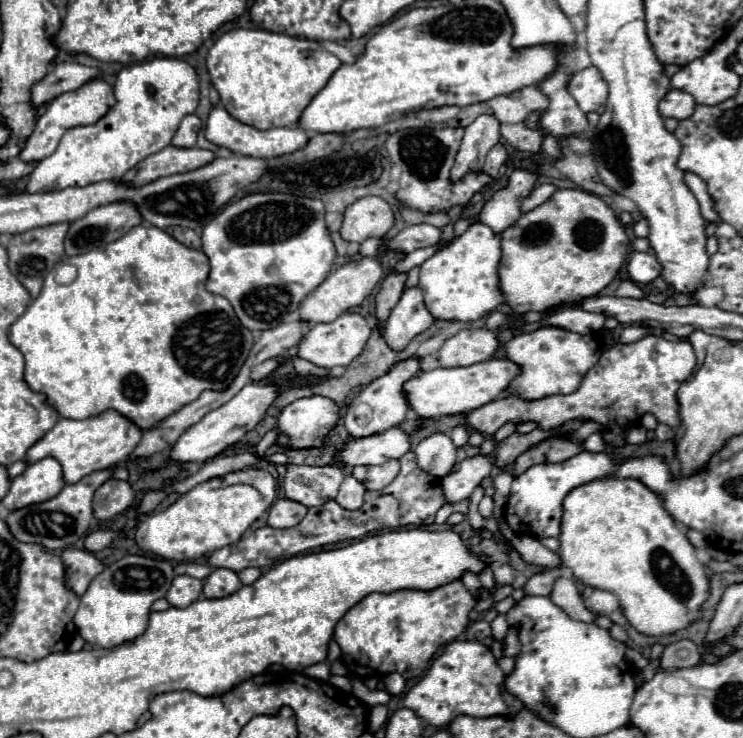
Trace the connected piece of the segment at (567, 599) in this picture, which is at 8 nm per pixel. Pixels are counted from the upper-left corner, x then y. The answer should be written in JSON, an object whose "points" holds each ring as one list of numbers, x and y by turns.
{"points":[[559,578,553,586,553,592,549,596,569,618,581,620,581,622,593,622,595,614,589,612,583,604,583,598,575,586,573,578]]}

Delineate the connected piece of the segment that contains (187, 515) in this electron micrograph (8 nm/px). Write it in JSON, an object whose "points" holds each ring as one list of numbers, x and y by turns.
{"points":[[241,470,223,478,197,484,163,512,141,518,135,542,147,554,173,562,197,560,217,548,235,544,243,532,271,506,275,498,275,480,267,472]]}

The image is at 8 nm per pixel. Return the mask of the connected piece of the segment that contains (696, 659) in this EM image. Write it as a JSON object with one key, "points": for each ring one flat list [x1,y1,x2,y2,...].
{"points":[[679,640,679,642,665,646,659,662,663,670,687,668,687,666,695,666,701,662,701,652,691,640]]}

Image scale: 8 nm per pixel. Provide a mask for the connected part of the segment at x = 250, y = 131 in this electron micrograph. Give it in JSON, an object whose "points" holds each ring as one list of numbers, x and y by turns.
{"points":[[213,106,205,126,205,138,217,146,229,148,235,154,253,156,253,158,275,158,287,152,295,152,307,144,307,134,301,128,273,128,271,132,261,132,253,126,247,126,235,120,223,106]]}

